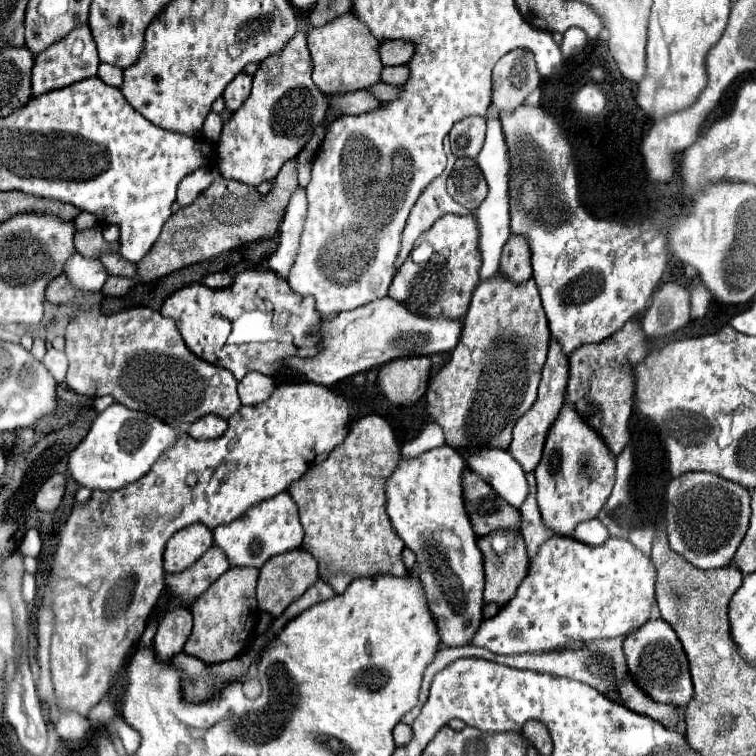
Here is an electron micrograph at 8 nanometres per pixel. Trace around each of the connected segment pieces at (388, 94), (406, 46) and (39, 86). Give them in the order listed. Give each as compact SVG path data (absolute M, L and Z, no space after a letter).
M377 83L377 85L371 85L371 87L367 87L367 91L373 95L373 97L377 97L379 101L393 101L393 97L397 97L397 87L393 87L393 85L385 85L385 83Z
M381 41L379 45L379 57L381 63L387 65L405 65L409 63L409 57L413 55L413 45L409 41Z
M87 25L75 27L67 37L47 47L43 53L35 55L35 67L33 67L33 77L31 77L33 95L41 95L41 93L61 89L89 77L97 77L97 67L99 67L99 57L97 57L95 41L89 33L89 27Z

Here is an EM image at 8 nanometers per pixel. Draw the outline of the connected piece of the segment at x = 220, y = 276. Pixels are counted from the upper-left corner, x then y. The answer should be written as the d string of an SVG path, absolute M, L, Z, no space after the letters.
M221 271L221 273L211 273L211 275L207 275L207 277L203 279L203 283L205 283L207 287L211 287L211 289L229 287L231 281L233 281L233 277L231 277L229 273L225 273L225 271Z

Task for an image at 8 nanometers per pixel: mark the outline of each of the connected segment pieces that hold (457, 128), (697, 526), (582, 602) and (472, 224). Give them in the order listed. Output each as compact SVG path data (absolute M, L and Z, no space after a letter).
M465 117L453 125L451 133L451 151L455 157L471 157L475 159L481 151L485 139L485 117Z
M685 473L667 485L665 531L669 547L699 569L727 567L747 533L749 491L717 473Z
M551 537L549 541L545 541L537 553L537 557L533 559L533 563L529 565L529 575L525 577L525 581L519 585L517 595L497 611L495 617L491 619L483 619L477 633L471 639L471 645L479 645L485 649L491 649L493 653L503 653L503 655L511 655L511 653L545 653L545 651L557 651L557 649L565 649L567 645L571 645L571 641L575 643L591 643L597 639L605 639L605 637L617 637L617 635L627 635L633 629L639 629L651 613L651 605L655 601L655 581L657 581L657 571L655 565L651 563L649 557L645 557L635 545L631 545L627 539L619 539L619 537L611 537L609 541L605 541L605 545L599 547L591 547L585 545L581 541L575 541L571 537Z
M443 215L439 217L437 225L433 225L429 231L423 233L423 239L431 241L433 245L433 255L425 265L417 265L413 263L413 259L409 257L399 273L393 279L393 285L389 287L389 297L401 301L407 309L411 309L413 313L421 313L421 315L429 315L429 317L437 317L437 315L447 315L447 317L457 317L463 319L471 301L471 293L475 289L475 285L479 283L479 269L481 269L481 253L479 253L479 227L477 227L477 219L475 215Z

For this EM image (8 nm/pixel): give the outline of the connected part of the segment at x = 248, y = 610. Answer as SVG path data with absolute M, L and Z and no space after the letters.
M231 567L221 579L217 579L193 605L193 633L189 635L183 651L193 655L207 665L223 663L235 659L249 643L251 629L255 633L255 625L259 619L255 585L257 585L259 569L255 567Z

